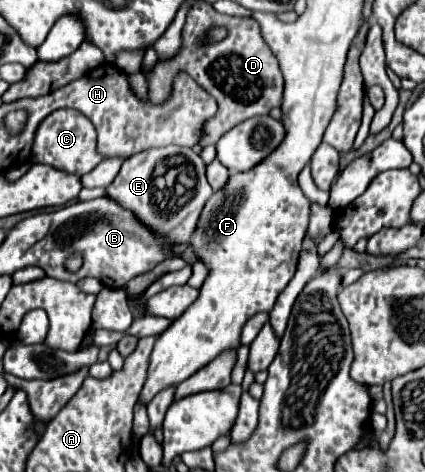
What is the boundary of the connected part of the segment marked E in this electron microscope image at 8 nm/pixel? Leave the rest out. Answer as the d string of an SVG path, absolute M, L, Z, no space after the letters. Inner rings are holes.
M164 146L144 150L126 160L106 194L130 208L148 228L166 236L166 242L178 244L178 240L190 240L212 188L206 178L206 164L192 148Z

